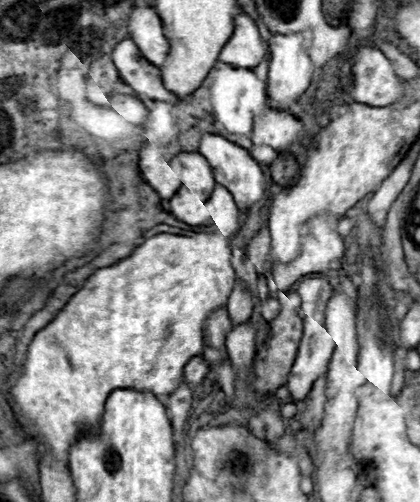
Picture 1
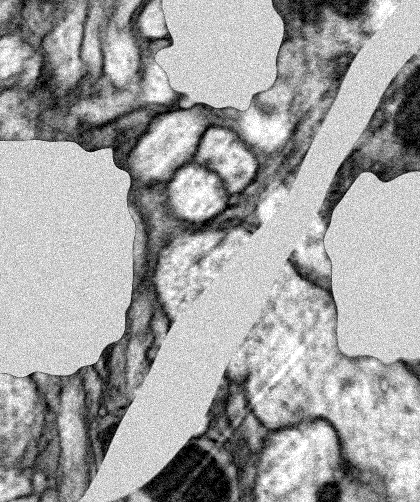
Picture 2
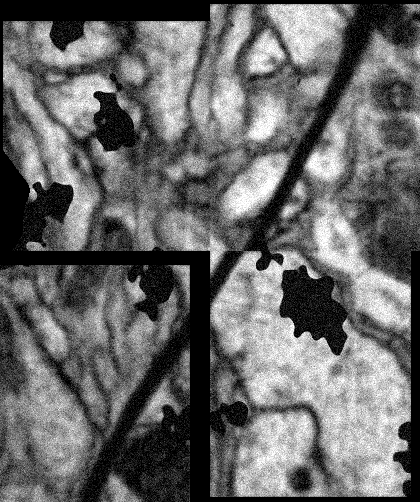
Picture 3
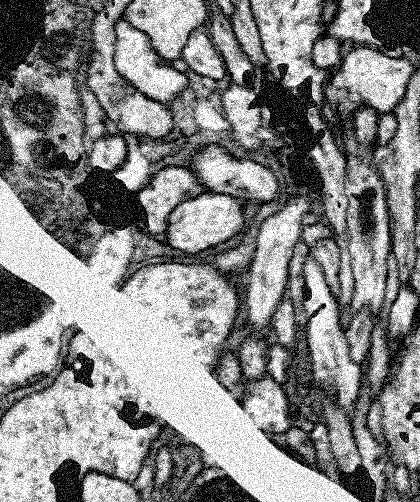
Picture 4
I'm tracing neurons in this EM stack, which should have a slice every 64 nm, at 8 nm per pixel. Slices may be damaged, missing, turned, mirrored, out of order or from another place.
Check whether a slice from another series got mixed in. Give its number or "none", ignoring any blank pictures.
none

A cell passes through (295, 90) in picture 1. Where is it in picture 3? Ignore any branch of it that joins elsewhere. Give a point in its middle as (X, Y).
(228, 99)

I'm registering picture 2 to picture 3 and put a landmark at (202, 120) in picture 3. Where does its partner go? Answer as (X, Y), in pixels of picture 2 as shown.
(94, 69)

